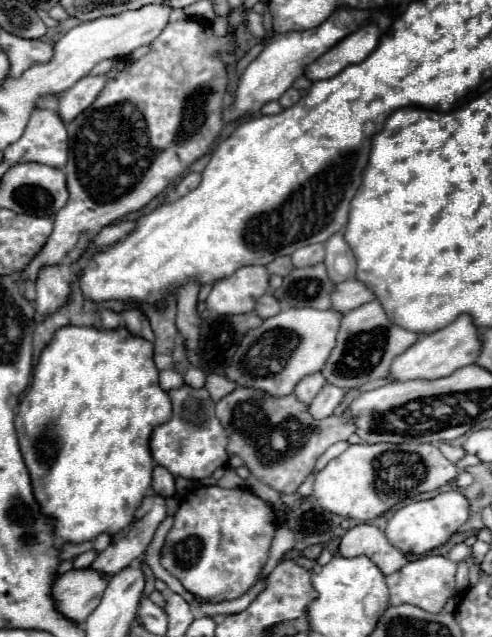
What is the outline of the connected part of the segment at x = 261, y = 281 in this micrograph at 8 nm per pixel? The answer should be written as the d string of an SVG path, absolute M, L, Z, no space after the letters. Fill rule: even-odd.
M262 265L240 267L234 275L214 283L206 307L218 315L236 315L250 313L256 299L268 291L270 273Z

